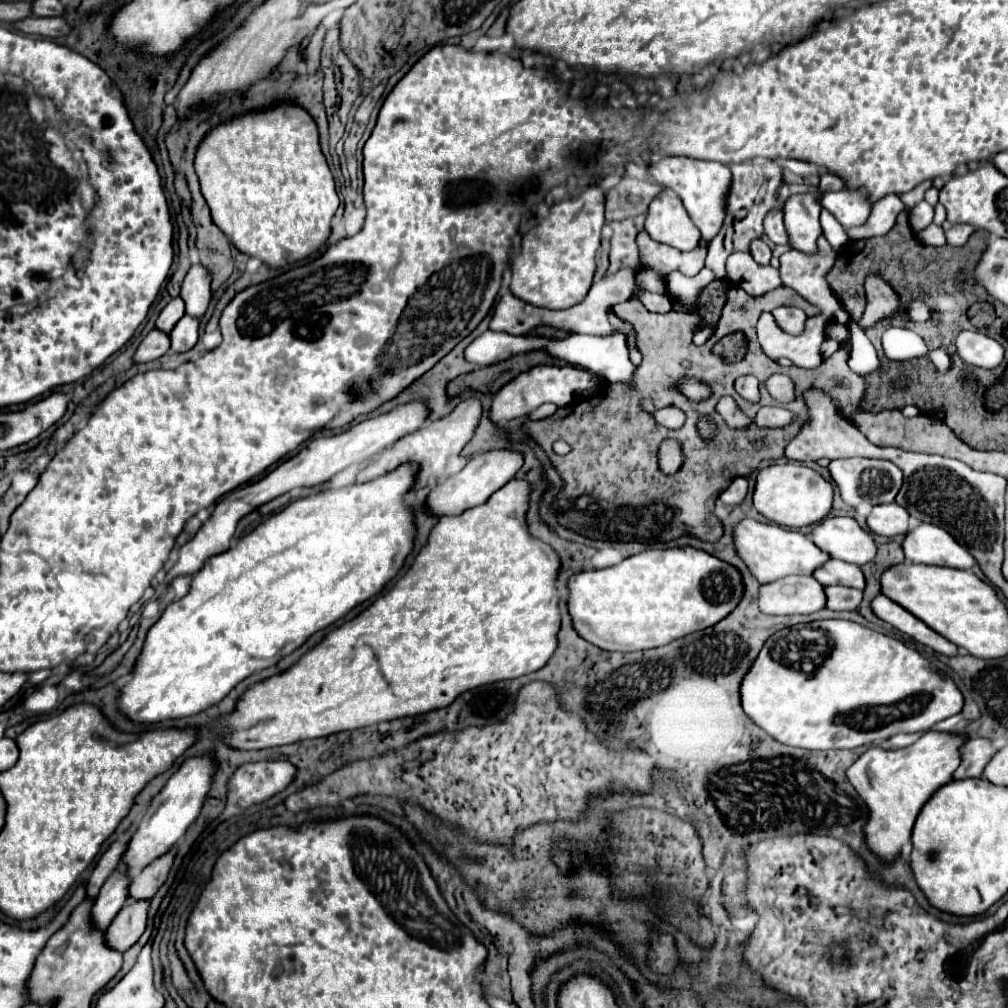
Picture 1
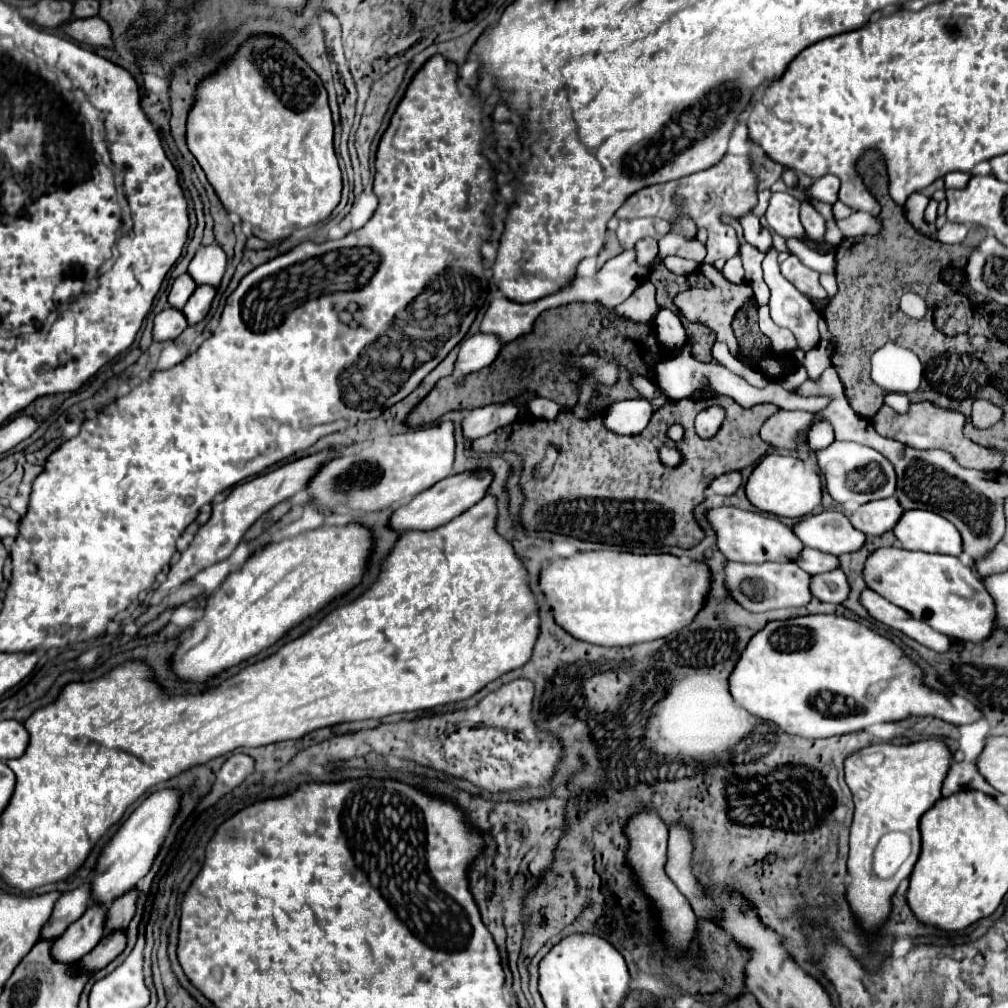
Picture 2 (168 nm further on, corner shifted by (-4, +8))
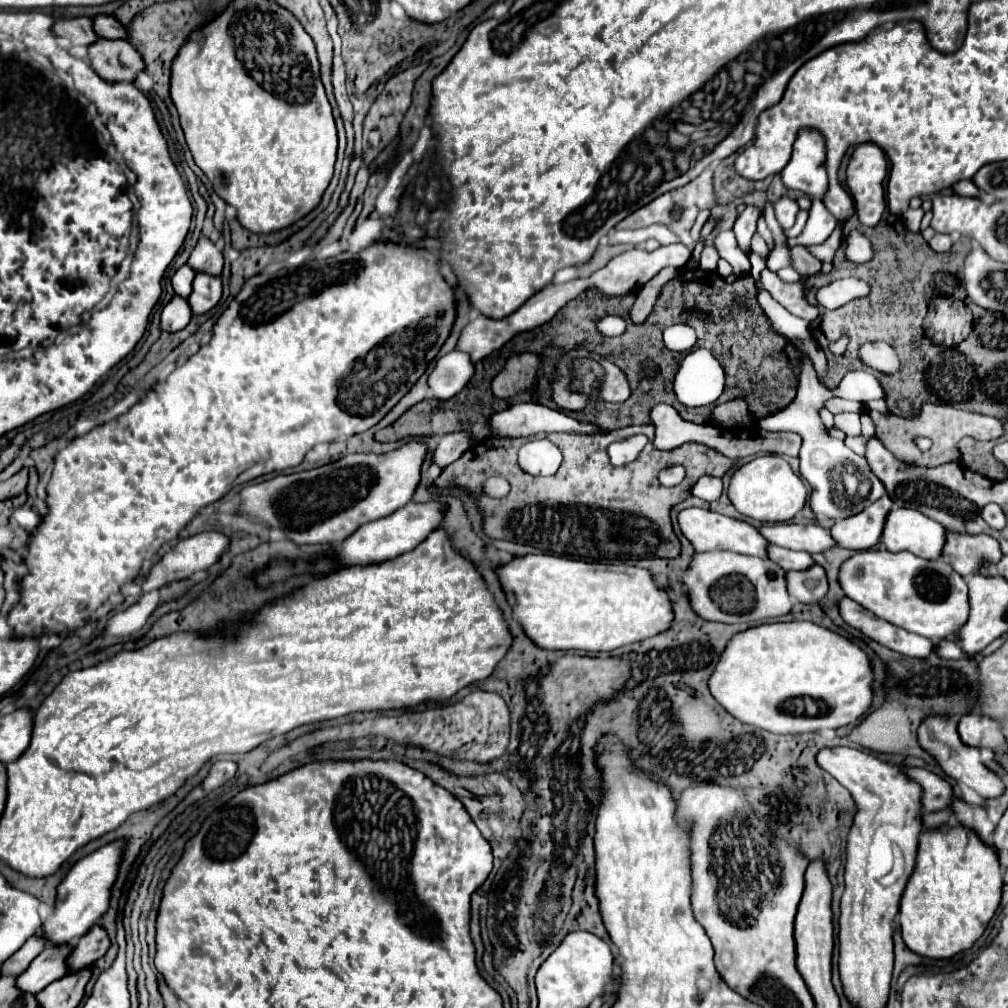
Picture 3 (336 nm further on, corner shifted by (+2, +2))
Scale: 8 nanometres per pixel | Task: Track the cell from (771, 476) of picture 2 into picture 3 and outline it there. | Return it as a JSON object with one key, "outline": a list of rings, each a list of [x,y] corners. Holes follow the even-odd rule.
{"outline":[[[764,455],[736,469],[728,487],[728,497],[732,505],[746,517],[762,515],[752,519],[764,523],[784,523],[790,521],[798,511],[802,511],[802,507],[806,505],[808,491],[804,481],[792,471],[792,467],[780,455]]]}

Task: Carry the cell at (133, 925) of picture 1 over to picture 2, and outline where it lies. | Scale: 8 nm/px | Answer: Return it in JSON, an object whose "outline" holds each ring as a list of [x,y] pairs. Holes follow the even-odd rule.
{"outline":[[[116,931],[116,935],[106,935],[100,939],[100,943],[88,953],[84,955],[78,963],[78,971],[80,973],[96,973],[100,969],[104,969],[118,953],[122,953],[122,949],[126,947],[126,935],[124,931]]]}

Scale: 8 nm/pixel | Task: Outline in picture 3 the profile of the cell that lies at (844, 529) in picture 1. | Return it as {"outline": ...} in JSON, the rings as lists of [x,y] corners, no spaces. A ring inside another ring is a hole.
{"outline":[[[778,523],[778,525],[766,525],[758,529],[772,545],[786,547],[792,551],[806,551],[806,553],[824,553],[830,547],[836,547],[834,537],[830,537],[830,531],[816,525],[796,525],[796,523]]]}

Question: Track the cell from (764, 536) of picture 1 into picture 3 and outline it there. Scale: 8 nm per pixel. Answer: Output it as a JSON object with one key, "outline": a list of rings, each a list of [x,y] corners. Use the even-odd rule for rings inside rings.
{"outline":[[[690,507],[678,513],[678,523],[682,533],[692,541],[694,549],[698,553],[704,551],[734,551],[734,553],[742,553],[742,555],[754,555],[754,557],[766,557],[768,559],[768,547],[770,541],[766,541],[766,537],[762,537],[762,533],[758,533],[758,529],[746,521],[740,519],[732,519],[708,509],[698,509],[698,507]]]}

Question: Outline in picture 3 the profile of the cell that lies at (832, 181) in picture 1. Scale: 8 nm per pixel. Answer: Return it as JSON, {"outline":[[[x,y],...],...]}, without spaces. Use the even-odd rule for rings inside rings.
{"outline":[[[818,131],[798,133],[792,159],[780,175],[788,189],[798,189],[812,199],[824,199],[828,177],[824,169],[824,139]]]}

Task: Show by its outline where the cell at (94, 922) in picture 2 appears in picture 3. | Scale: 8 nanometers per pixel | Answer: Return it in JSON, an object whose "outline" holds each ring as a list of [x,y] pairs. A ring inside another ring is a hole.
{"outline":[[[48,945],[18,977],[18,987],[30,993],[40,993],[50,981],[64,977],[70,949],[72,945]]]}

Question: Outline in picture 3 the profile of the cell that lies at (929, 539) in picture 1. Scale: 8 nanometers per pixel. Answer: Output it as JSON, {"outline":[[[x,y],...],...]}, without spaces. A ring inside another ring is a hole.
{"outline":[[[894,509],[886,517],[882,543],[888,551],[910,551],[924,559],[938,559],[946,545],[946,529],[914,509]]]}

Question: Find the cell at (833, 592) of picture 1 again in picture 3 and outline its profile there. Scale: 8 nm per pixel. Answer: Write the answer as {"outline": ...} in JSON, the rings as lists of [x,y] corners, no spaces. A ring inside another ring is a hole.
{"outline":[[[820,565],[810,567],[808,571],[788,571],[788,593],[798,603],[818,603],[828,593],[826,571]]]}

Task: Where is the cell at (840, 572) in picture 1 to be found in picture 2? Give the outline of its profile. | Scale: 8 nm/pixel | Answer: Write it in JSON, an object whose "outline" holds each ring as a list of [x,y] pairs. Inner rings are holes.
{"outline":[[[804,547],[800,551],[796,563],[800,565],[800,569],[804,569],[810,575],[816,575],[816,573],[822,573],[822,571],[828,571],[828,569],[832,571],[832,569],[838,567],[836,557],[820,553],[820,551],[814,551],[814,549],[808,549],[808,547]]]}

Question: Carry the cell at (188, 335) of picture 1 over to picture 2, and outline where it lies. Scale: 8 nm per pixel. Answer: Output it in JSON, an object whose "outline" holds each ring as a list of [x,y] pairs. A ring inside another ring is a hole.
{"outline":[[[212,285],[196,287],[196,291],[192,293],[192,297],[188,299],[188,303],[182,309],[190,325],[194,325],[194,323],[198,323],[198,321],[202,321],[206,317],[214,297],[216,297],[216,287],[212,287]]]}

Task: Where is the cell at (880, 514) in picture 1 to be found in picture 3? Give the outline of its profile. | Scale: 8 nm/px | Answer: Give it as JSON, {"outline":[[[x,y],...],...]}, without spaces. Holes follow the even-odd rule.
{"outline":[[[884,495],[874,505],[866,507],[862,513],[838,521],[830,529],[830,533],[840,547],[870,549],[880,541],[890,509],[892,509],[892,501],[888,495]]]}

